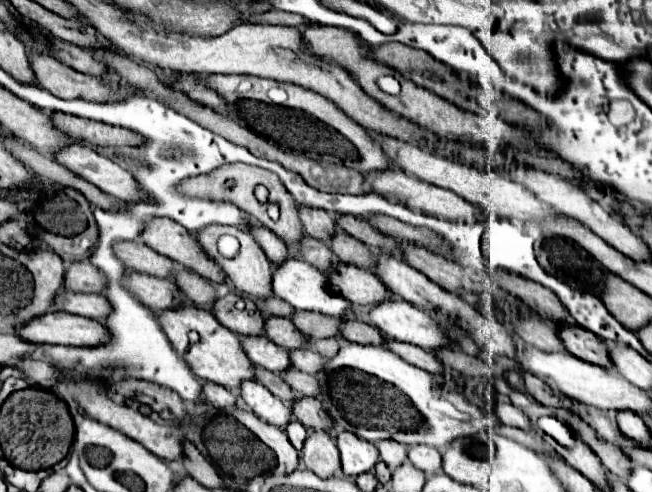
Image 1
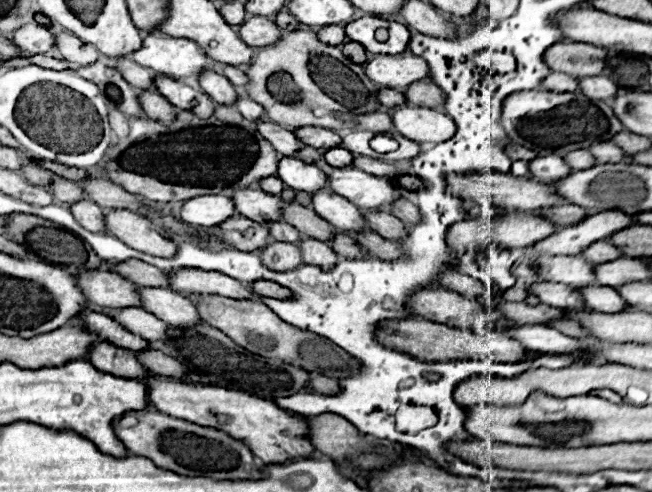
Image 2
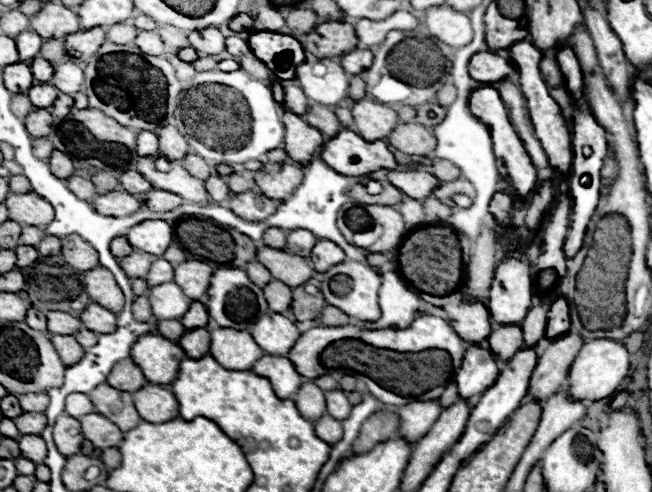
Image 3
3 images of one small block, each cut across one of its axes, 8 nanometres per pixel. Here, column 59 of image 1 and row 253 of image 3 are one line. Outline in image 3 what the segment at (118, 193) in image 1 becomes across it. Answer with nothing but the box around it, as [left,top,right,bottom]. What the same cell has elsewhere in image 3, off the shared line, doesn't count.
[126,220,172,256]

